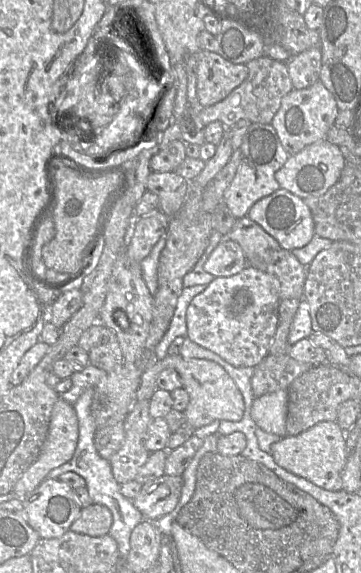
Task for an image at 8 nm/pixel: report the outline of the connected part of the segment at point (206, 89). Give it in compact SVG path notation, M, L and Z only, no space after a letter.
M216 52L197 53L197 95L199 107L225 99L248 77L246 64L234 64Z

